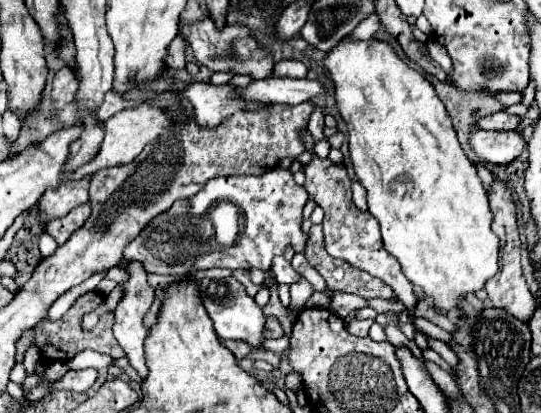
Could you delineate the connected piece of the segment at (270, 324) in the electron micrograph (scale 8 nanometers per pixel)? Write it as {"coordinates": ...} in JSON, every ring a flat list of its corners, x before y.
{"coordinates":[[269,317,269,319,265,319,265,331,263,331,263,337,267,339,279,339,283,335,283,331,281,331,281,325,279,325,279,321,275,319,275,317]]}

